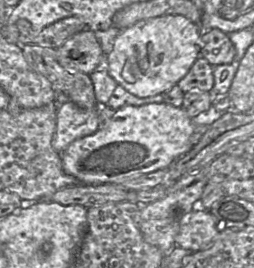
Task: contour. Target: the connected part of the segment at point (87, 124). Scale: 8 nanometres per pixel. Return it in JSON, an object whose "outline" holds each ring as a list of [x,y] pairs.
{"outline":[[[72,101],[62,103],[57,111],[56,131],[52,146],[61,154],[70,144],[97,132],[100,106],[83,109]]]}

